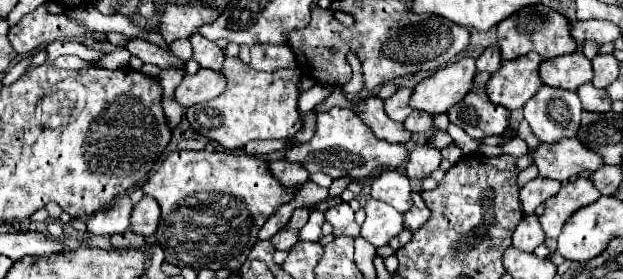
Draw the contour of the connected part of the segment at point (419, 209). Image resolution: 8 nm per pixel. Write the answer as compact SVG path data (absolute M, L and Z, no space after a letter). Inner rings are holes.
M414 192L412 198L414 198L414 206L404 214L404 228L410 232L416 232L418 228L422 228L428 222L430 210L418 192Z

